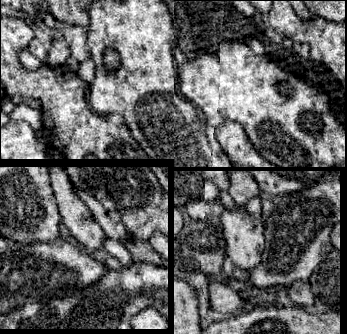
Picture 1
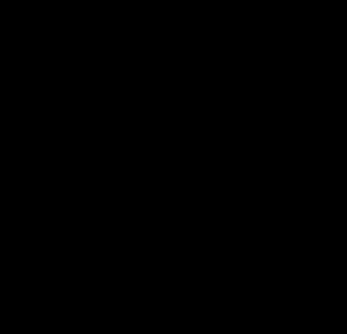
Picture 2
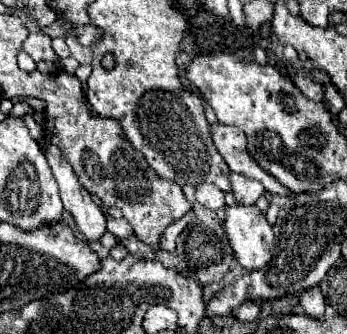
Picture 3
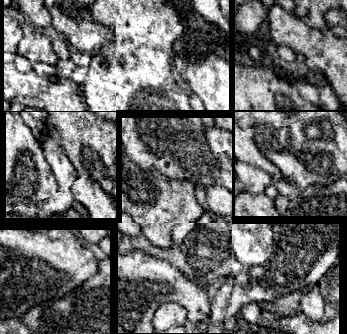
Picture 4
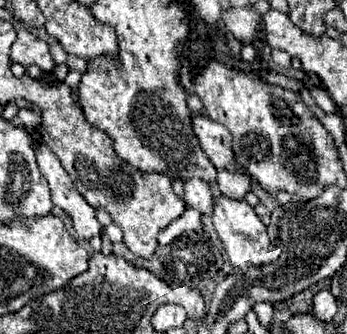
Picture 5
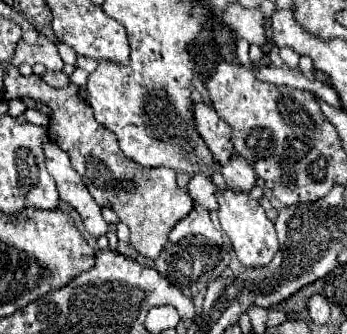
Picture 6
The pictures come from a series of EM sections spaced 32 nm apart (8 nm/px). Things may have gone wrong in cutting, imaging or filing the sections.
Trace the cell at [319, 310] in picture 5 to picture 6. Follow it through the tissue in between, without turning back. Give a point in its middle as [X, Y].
[319, 309]

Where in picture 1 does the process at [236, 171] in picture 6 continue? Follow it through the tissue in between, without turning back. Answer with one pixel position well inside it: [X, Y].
[243, 187]

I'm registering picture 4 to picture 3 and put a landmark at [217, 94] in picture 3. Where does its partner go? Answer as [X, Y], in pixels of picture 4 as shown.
[208, 94]

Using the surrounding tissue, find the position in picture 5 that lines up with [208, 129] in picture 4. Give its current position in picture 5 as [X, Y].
[201, 123]

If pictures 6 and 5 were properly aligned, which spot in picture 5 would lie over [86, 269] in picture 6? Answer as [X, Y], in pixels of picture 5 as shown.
[78, 271]

